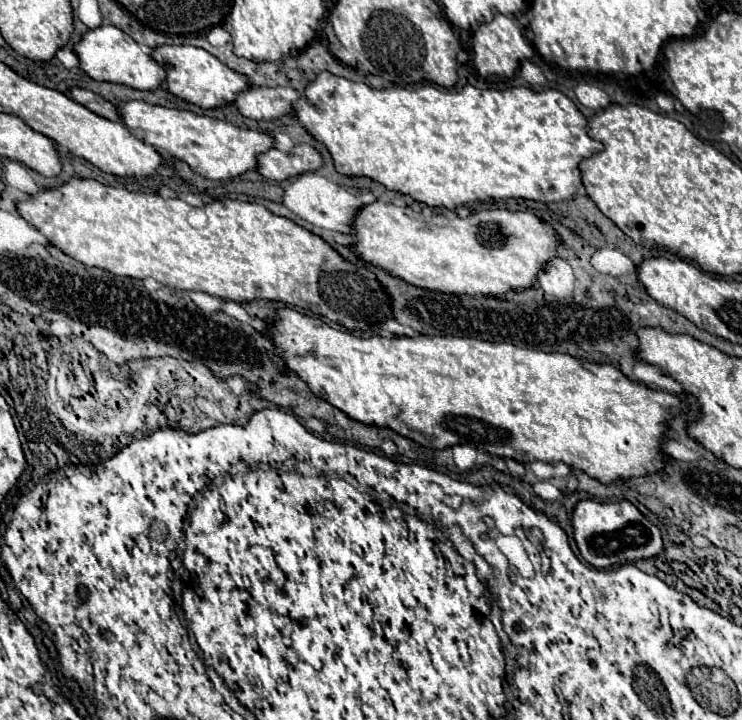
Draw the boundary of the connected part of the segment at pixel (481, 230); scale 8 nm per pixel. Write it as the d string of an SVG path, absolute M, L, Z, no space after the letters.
M380 200L360 206L352 226L356 242L350 248L362 262L378 266L384 272L416 288L468 296L498 296L508 294L510 288L532 288L532 284L536 284L538 272L550 258L556 256L556 246L560 240L548 224L544 224L542 220L538 220L538 216L530 212L480 210L476 214L470 214L468 218L448 218L444 214L426 216L408 206L400 208Z

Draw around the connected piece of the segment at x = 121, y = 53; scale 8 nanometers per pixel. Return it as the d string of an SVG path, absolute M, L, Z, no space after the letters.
M112 24L86 32L76 44L76 54L80 60L80 68L94 80L116 82L134 90L156 90L166 80L164 66L158 64L150 54L146 54L134 38L130 38L126 32Z

